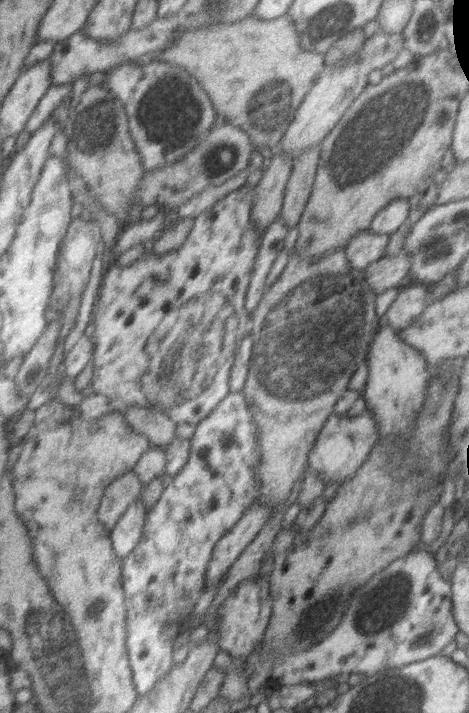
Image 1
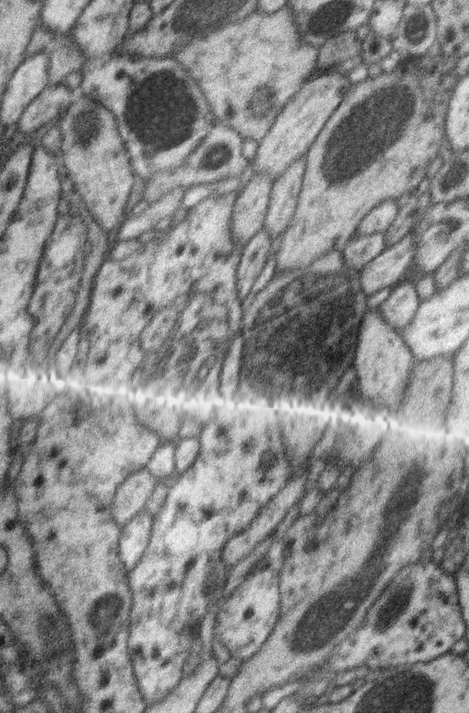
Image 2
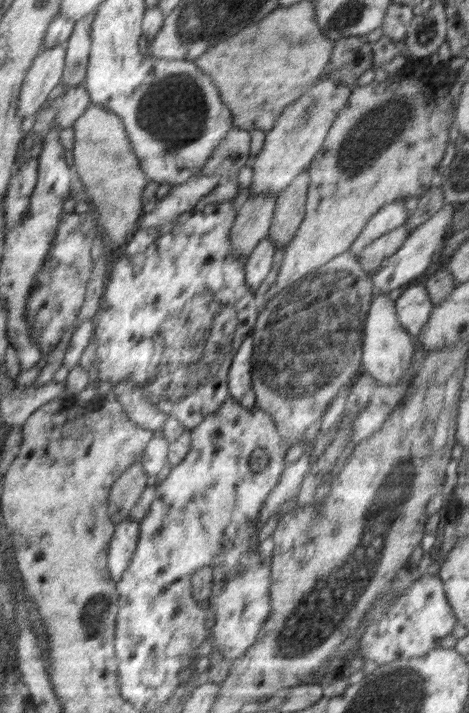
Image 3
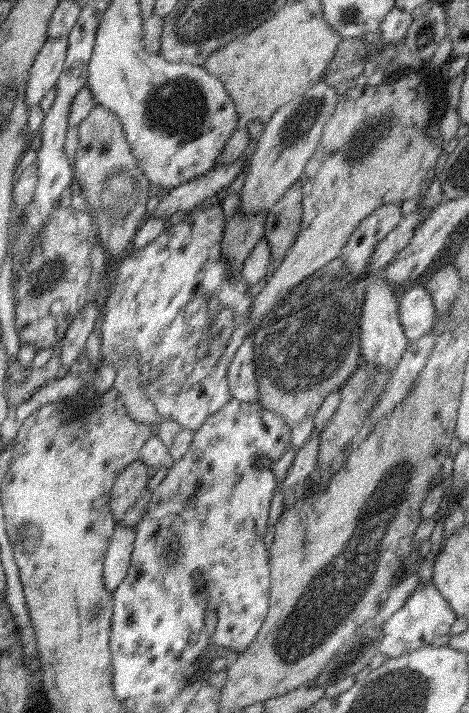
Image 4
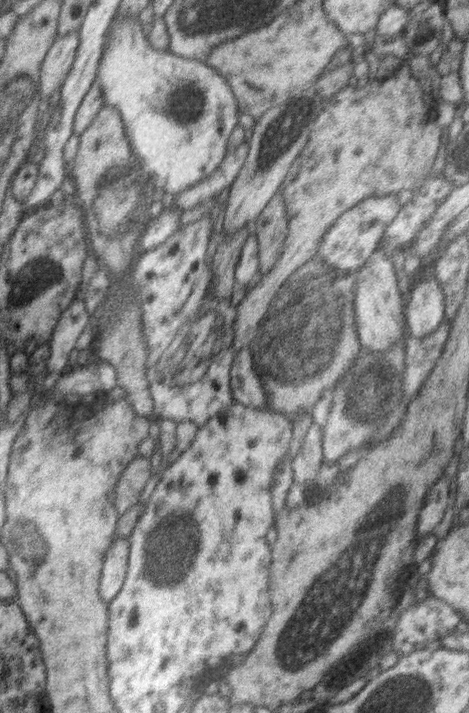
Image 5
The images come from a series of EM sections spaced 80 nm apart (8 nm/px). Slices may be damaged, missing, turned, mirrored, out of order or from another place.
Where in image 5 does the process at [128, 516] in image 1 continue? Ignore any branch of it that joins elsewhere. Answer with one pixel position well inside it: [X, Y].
[116, 566]

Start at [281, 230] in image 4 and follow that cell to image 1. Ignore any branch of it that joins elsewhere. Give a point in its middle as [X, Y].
[303, 176]

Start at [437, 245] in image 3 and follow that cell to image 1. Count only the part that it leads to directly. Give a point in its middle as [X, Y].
[387, 273]

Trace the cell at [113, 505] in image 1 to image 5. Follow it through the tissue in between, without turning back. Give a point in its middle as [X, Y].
[138, 473]

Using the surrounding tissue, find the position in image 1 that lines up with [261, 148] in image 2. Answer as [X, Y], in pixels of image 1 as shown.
[271, 149]

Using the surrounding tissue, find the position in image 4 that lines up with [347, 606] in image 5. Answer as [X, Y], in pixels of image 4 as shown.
[343, 600]

